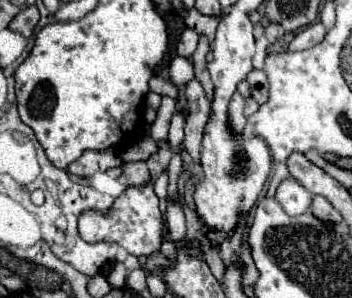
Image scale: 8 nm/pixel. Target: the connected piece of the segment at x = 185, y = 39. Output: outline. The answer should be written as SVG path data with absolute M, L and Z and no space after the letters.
M186 27L184 33L181 34L176 49L179 56L189 58L193 55L199 41L199 34L195 32L193 29Z

